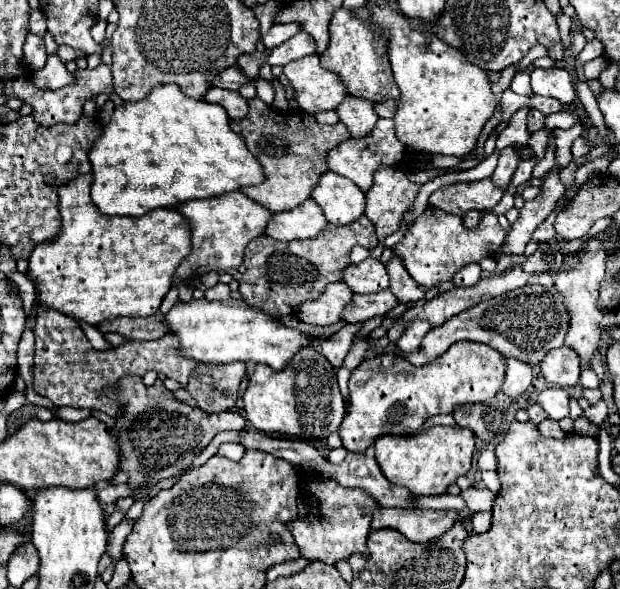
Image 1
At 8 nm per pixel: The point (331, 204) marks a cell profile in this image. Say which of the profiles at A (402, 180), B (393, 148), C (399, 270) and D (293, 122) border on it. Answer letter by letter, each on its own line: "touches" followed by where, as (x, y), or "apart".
A: touches (365, 203)
B: touches (349, 179)
C: apart
D: touches (317, 183)

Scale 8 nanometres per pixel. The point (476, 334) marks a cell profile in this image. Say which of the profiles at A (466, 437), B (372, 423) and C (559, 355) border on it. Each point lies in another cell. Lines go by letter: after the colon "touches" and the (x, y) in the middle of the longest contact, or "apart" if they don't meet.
A: apart
B: touches (451, 345)
C: touches (548, 351)

